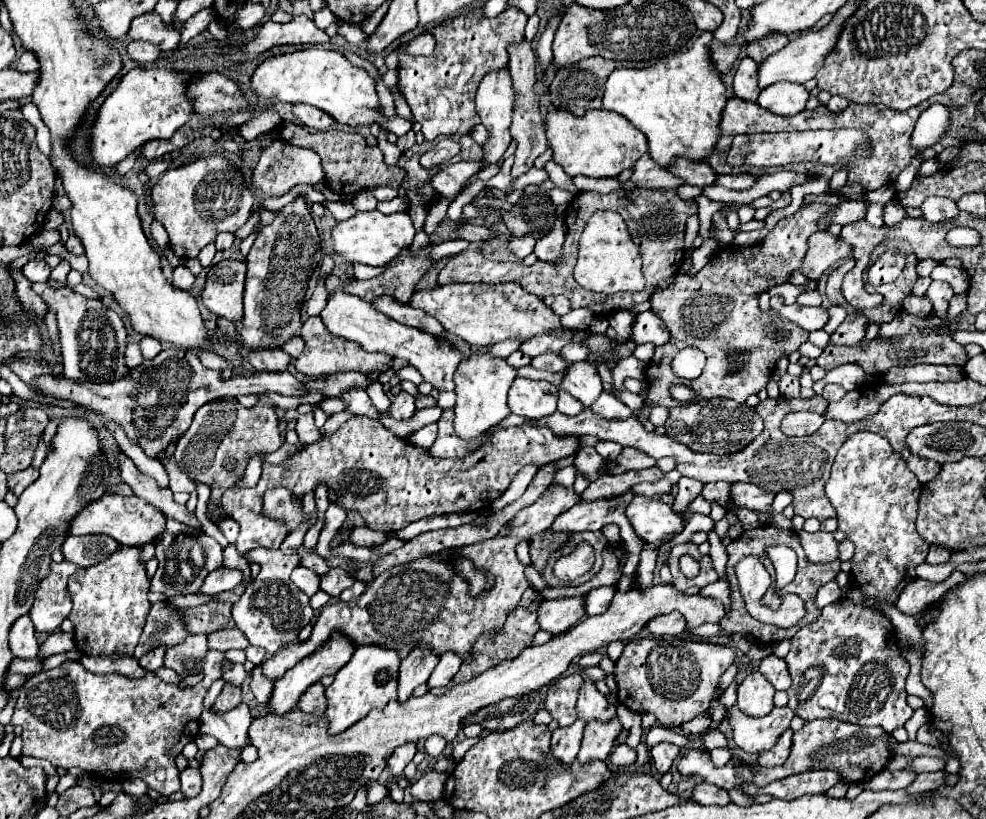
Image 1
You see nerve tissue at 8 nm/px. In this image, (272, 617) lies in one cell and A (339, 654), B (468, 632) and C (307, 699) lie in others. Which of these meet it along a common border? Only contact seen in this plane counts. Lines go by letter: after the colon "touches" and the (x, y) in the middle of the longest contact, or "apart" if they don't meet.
A: apart
B: touches (282, 646)
C: apart

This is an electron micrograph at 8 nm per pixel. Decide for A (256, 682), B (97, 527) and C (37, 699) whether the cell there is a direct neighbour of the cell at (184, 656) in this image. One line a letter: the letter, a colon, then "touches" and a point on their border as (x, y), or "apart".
A: apart
B: apart
C: touches (203, 659)

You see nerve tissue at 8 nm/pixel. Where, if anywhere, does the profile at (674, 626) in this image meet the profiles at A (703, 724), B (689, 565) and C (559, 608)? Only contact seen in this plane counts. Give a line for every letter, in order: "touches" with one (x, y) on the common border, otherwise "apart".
A: apart
B: apart
C: apart

